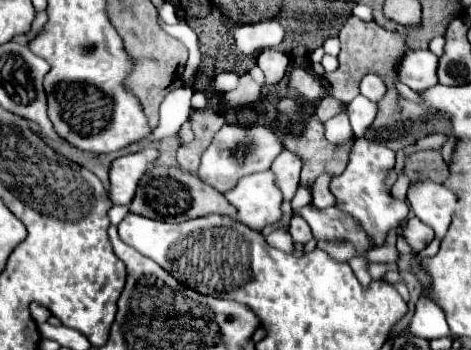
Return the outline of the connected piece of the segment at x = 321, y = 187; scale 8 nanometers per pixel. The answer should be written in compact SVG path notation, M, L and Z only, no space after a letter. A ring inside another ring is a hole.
M321 175L319 179L315 179L313 183L313 205L319 209L325 207L333 207L333 193L329 191L329 183L331 183L331 175Z

